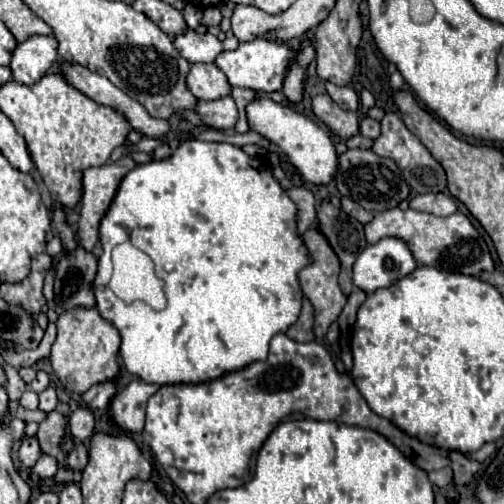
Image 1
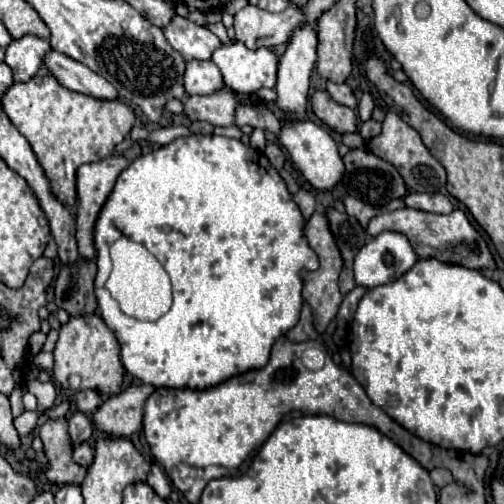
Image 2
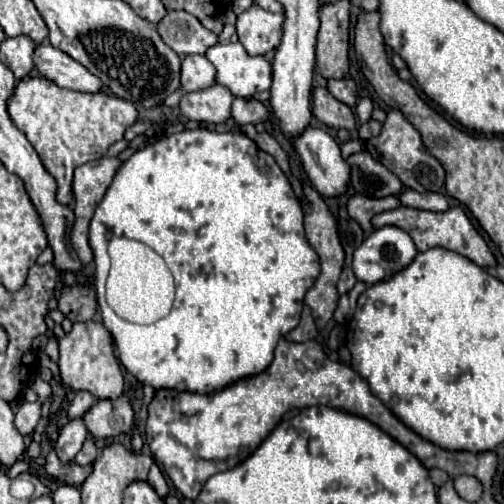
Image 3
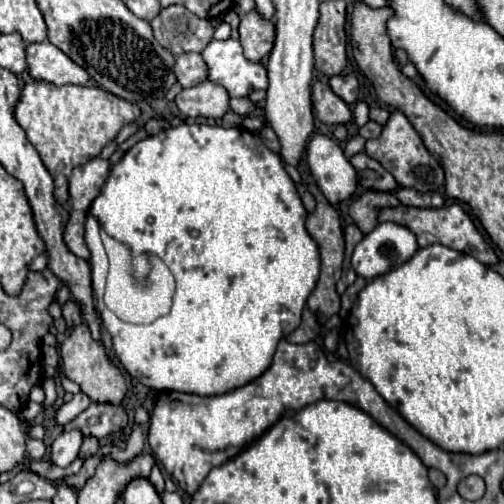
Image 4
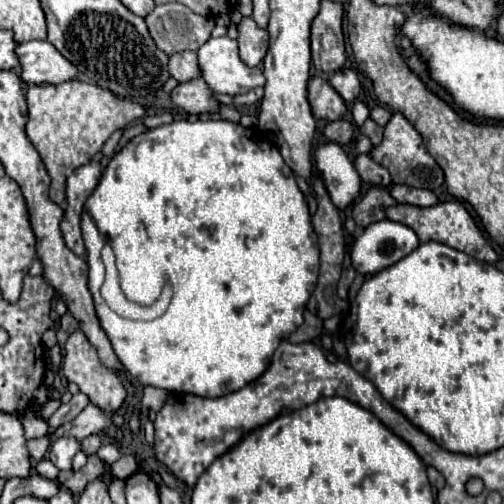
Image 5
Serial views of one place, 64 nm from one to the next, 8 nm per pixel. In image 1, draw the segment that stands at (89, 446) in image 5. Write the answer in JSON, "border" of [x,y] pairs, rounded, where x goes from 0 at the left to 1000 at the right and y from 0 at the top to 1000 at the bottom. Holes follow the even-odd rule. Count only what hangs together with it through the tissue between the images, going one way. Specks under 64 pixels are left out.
{"border":[[[151,881],[135,901],[131,925],[151,929],[151,933],[167,933],[171,921],[175,921],[175,889],[167,881]]]}

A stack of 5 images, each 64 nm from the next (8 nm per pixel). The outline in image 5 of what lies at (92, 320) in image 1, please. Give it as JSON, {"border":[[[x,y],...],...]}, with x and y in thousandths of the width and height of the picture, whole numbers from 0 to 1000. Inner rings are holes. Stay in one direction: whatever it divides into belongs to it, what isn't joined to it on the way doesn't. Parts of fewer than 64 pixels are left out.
{"border":[[[151,655],[135,675],[131,675],[131,687],[127,687],[127,710],[123,710],[123,742],[135,750],[135,758],[147,758],[155,762],[159,778],[167,778],[183,802],[190,802],[202,817],[214,817],[226,821],[246,790],[250,790],[250,770],[242,762],[242,754],[234,750],[230,738],[214,734],[210,726],[202,726],[202,718],[194,714],[194,702],[187,694],[187,687],[175,679],[175,671],[167,667],[163,655]]]}

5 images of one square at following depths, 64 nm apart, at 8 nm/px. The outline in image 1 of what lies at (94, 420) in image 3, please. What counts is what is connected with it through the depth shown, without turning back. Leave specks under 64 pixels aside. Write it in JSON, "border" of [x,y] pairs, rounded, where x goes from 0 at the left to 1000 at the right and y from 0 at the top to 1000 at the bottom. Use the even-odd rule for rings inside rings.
{"border":[[[262,754],[218,794],[214,829],[222,833],[222,841],[246,857],[282,857],[294,786],[302,786],[313,770],[313,762]]]}

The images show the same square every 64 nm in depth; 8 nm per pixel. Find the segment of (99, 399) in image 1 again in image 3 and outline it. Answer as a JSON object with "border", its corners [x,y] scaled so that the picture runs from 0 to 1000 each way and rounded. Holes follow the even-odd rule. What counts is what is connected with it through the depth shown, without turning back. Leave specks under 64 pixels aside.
{"border":[[[151,778],[147,794],[143,794],[139,806],[131,810],[131,825],[135,825],[135,833],[147,833],[147,829],[163,825],[183,802],[187,802],[187,790],[183,790],[175,778]]]}

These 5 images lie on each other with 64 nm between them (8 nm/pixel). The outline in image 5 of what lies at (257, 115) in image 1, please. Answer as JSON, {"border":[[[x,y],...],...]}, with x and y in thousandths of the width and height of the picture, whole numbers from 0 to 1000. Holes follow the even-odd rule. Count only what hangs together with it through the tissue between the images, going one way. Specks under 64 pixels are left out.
{"border":[[[639,286],[623,298],[623,321],[627,321],[627,333],[635,337],[639,353],[643,353],[643,365],[647,365],[647,377],[663,401],[667,413],[683,417],[694,401],[702,401],[714,385],[714,349],[706,349],[706,333],[698,325],[698,317],[690,313],[690,306],[667,290],[667,286]]]}

